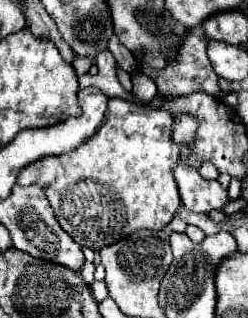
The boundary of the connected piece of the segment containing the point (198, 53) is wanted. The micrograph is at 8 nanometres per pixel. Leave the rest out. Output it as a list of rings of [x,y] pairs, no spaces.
[[[194,27],[192,31],[188,31],[188,35],[184,37],[182,45],[180,45],[180,51],[174,59],[172,65],[168,65],[164,71],[154,71],[154,69],[144,69],[144,73],[154,79],[156,87],[158,87],[158,93],[162,95],[190,95],[194,91],[204,91],[208,95],[214,95],[218,97],[220,93],[220,87],[218,87],[218,77],[208,61],[208,55],[206,55],[206,47],[208,47],[208,37],[204,33],[202,27]]]

